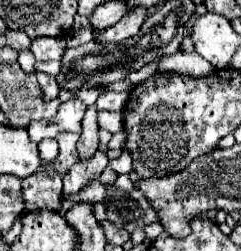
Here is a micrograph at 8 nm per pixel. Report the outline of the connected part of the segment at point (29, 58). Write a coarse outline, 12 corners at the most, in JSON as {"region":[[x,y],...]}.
{"region":[[29,50],[18,53],[19,65],[28,74],[35,73],[35,57]]}

